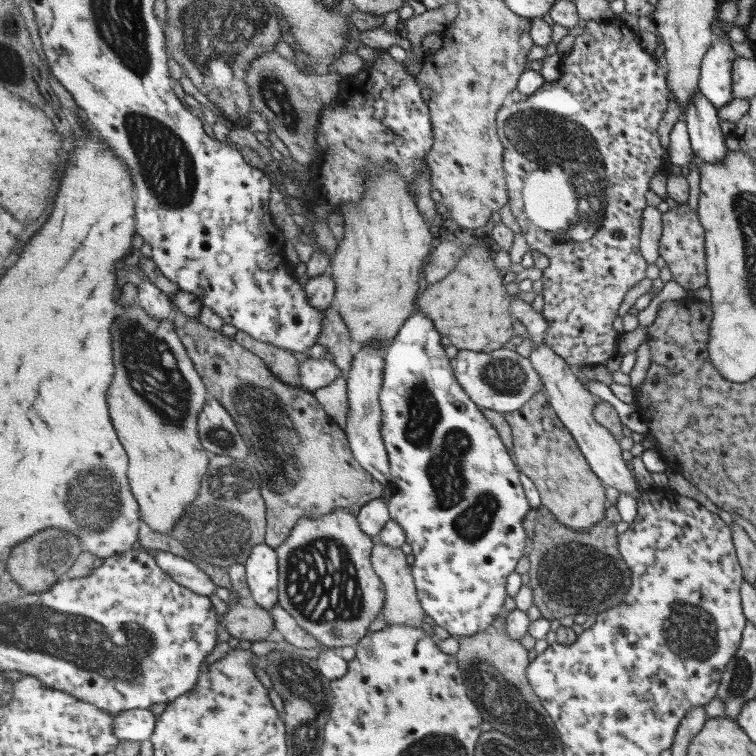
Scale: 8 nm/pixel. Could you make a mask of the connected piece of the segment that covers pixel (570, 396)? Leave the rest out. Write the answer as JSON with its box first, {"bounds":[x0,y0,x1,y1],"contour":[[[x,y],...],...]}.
{"bounds":[530,339,637,493],"contour":[[[535,339],[530,354],[530,360],[540,373],[540,380],[544,384],[544,392],[547,394],[552,407],[563,421],[564,425],[572,432],[581,452],[587,457],[591,468],[601,477],[604,484],[615,488],[620,493],[636,493],[637,482],[633,473],[623,458],[623,448],[619,439],[603,426],[594,415],[598,398],[593,395],[579,380],[577,367],[573,367],[562,356],[553,350],[545,341]]]}

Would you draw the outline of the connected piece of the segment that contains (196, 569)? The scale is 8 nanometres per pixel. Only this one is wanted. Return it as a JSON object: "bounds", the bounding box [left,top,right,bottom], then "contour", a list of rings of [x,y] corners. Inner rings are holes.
{"bounds":[156,551,217,596],"contour":[[[158,551],[156,554],[160,567],[168,572],[178,584],[184,585],[201,596],[211,596],[217,590],[217,584],[195,561],[173,554],[169,551]]]}

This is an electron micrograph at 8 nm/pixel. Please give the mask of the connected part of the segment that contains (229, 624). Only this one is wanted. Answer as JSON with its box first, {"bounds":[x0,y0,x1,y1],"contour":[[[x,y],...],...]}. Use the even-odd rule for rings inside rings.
{"bounds":[220,601,276,641],"contour":[[[245,601],[228,606],[227,612],[221,616],[220,624],[232,636],[233,641],[267,640],[269,634],[276,629],[274,618],[269,611],[255,603]]]}

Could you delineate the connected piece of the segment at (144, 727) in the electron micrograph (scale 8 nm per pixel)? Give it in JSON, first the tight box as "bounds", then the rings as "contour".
{"bounds":[113,709,158,742],"contour":[[[133,709],[114,714],[113,736],[120,742],[145,741],[153,737],[158,716],[148,709]]]}

